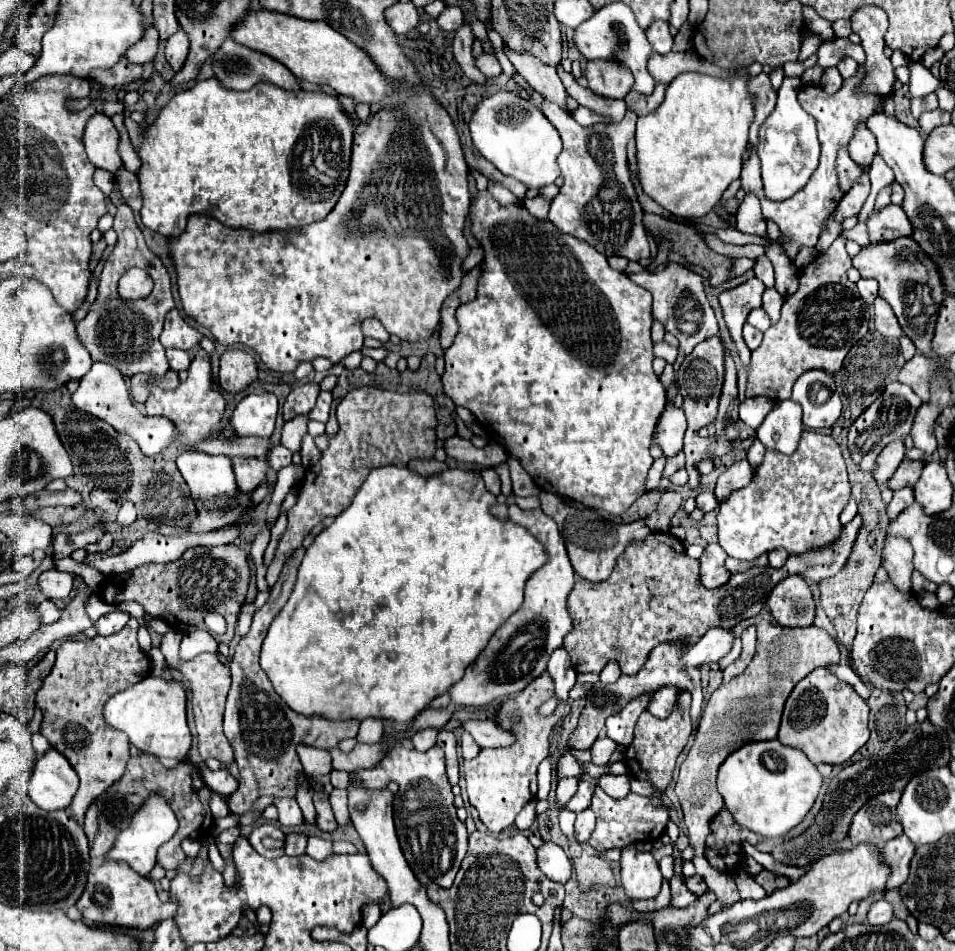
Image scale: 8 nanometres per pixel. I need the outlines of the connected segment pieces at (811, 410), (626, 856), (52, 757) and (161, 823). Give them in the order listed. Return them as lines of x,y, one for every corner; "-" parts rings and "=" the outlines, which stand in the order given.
806,371
794,383
792,397
802,407
802,423
806,429
832,427
840,417
842,401
836,393
836,383
832,375
826,371
=
634,845
622,849
622,887
630,899
652,899
660,893
662,873
650,851
640,851
=
54,747
40,755
28,783
30,799
44,811
66,809
78,791
78,775
=
154,791
152,795
146,797
142,807
136,811
136,815
132,817
128,829
118,835
114,849
106,857
114,859
114,861
126,861
136,873
148,877
152,867
156,865
156,851
158,851
158,847
162,843
170,841
174,837
176,829
178,829
178,821
176,821
174,811
170,809
168,801
158,791

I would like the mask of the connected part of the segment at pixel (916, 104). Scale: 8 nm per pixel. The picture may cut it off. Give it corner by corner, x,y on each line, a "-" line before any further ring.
930,93
926,97
920,97
920,99
912,99
912,115
918,119
924,111
930,111
930,109
936,109
938,107
938,99
936,99
936,93

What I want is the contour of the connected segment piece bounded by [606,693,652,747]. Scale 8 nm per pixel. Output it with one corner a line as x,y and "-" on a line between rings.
650,693
642,695
634,701
630,701
620,713
614,713
612,717
606,719
606,729
608,729
608,737
614,739
618,745
630,745
634,739
634,727
636,721
640,717
640,713
646,709
648,701
650,701

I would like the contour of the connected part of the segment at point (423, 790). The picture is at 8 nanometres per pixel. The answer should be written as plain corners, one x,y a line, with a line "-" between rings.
408,739
396,743
376,767
350,773
350,779
358,779
362,787
370,789
384,787
388,781
398,783
398,791
394,793
394,823
404,857
422,885
434,881
440,887
448,889
454,883
460,861
466,855
468,833
464,823
456,817
456,807
452,805
454,795
452,785
446,777
444,751
434,745
432,749
420,753

